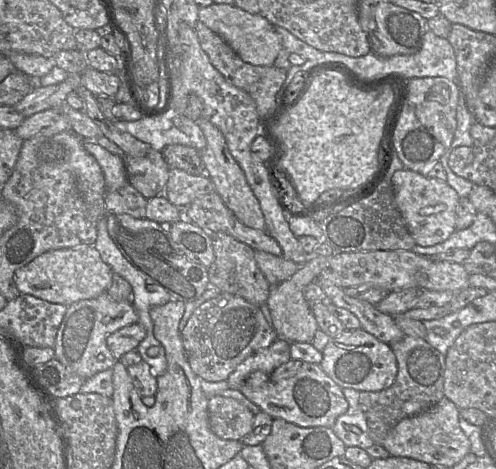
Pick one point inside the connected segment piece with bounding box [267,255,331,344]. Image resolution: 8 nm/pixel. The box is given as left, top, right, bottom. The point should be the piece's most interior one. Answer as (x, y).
(292, 319)

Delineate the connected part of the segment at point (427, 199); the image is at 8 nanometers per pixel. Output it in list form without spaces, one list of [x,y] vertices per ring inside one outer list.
[[[401,169],[393,174],[391,182],[396,205],[416,245],[433,246],[442,243],[456,231],[457,205],[460,196],[446,181]]]

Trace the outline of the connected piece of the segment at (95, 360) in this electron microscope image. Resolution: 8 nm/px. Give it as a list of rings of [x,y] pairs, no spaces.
[[[107,292],[97,298],[74,302],[67,307],[59,326],[54,345],[54,359],[85,380],[101,371],[112,369],[117,360],[107,346],[108,336],[137,322],[138,315],[132,302],[114,301]]]

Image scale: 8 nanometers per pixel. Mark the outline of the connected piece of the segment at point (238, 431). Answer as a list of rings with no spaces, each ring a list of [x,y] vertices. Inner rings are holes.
[[[212,396],[207,410],[210,428],[219,438],[242,440],[252,430],[255,414],[234,398]]]

